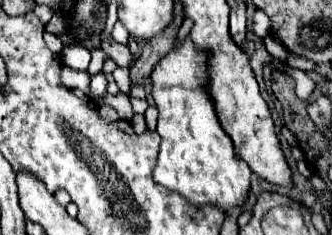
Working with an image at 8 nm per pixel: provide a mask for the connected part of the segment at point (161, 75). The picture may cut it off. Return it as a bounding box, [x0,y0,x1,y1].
[151,37,251,213]

